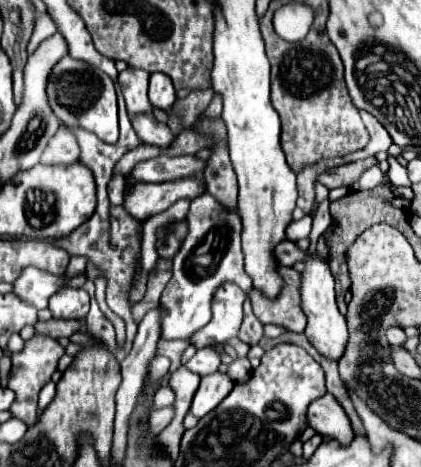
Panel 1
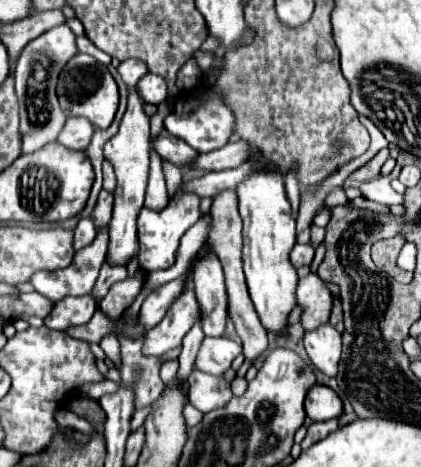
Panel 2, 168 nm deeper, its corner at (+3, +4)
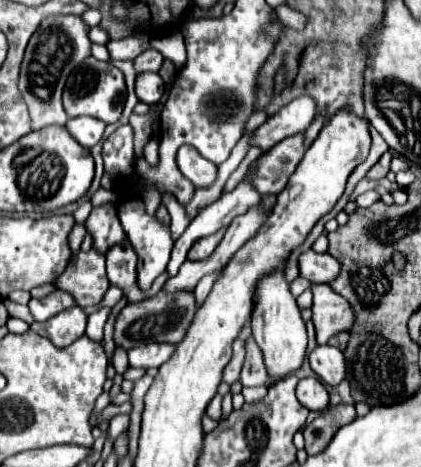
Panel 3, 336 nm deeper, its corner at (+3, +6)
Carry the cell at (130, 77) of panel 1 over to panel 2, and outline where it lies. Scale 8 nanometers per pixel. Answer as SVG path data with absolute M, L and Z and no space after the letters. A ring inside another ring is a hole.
M126 59L118 67L124 83L130 89L128 97L128 109L122 117L118 133L104 145L104 157L112 163L114 173L118 177L118 187L114 193L114 213L110 221L110 247L108 247L108 263L110 265L128 265L132 257L138 255L138 235L136 235L136 219L138 211L144 205L144 191L148 183L148 171L150 171L150 159L148 159L148 139L150 139L150 117L144 113L144 103L136 93L136 83L140 77L148 73L146 63L138 59Z

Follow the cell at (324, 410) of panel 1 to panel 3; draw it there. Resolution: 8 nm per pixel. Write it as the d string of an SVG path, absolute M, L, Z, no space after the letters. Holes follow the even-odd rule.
M316 377L302 379L296 387L296 395L298 395L298 401L310 411L326 411L328 409L330 395L328 395L324 383L318 381Z

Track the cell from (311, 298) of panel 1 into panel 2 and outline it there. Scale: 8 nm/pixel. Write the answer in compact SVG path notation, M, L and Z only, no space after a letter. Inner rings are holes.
M330 323L318 327L318 331L306 331L304 347L312 365L318 371L322 371L328 377L336 377L342 343L340 343L340 333L332 329Z

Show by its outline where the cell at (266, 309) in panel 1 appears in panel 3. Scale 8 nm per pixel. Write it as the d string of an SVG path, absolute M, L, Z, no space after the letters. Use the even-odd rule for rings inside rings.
M312 285L314 305L312 305L312 321L316 327L316 339L320 345L328 343L328 339L338 331L350 331L354 323L354 313L350 303L334 293L330 285Z

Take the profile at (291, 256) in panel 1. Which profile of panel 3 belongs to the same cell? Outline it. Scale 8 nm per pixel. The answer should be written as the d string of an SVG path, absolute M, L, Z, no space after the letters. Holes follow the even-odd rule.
M308 249L300 253L298 269L300 275L306 277L310 283L330 283L338 275L340 263L328 253L316 253Z

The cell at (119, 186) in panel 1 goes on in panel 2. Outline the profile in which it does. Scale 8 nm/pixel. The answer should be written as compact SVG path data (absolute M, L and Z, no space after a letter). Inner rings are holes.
M100 191L98 195L98 201L96 201L96 207L92 211L92 221L94 221L94 227L100 229L100 227L106 227L110 223L110 217L112 217L112 193L108 191Z

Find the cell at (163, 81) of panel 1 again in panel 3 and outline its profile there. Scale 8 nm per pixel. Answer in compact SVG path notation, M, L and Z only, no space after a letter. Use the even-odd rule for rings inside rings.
M140 73L136 77L136 95L142 103L154 105L164 93L164 81L158 73Z

